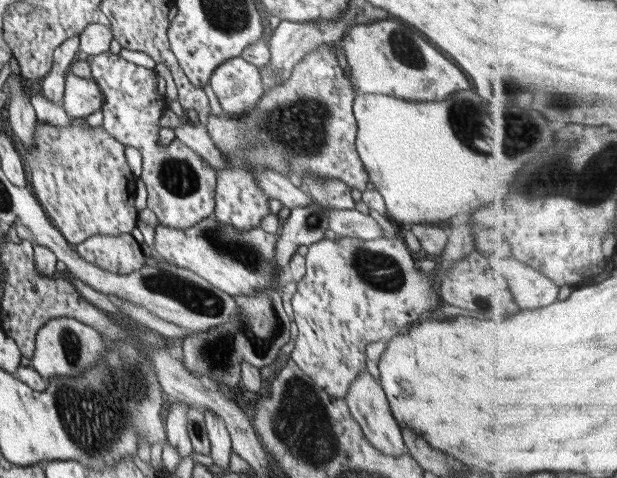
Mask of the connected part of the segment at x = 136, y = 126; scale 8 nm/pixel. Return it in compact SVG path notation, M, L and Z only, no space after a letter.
M111 51L88 56L92 80L100 87L105 101L102 128L125 147L134 146L142 154L142 182L147 188L146 206L162 225L186 230L208 218L215 209L216 170L184 142L174 138L170 144L159 143L160 118L166 109L165 96L158 93L158 74L132 64Z

